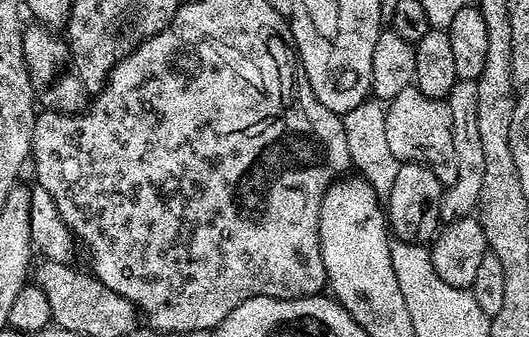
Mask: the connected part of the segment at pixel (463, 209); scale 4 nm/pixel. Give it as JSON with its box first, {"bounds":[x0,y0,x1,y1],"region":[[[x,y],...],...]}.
{"bounds":[439,80,485,222],"region":[[[456,80],[446,102],[449,106],[449,114],[453,114],[453,154],[457,158],[457,178],[450,186],[444,187],[439,218],[440,221],[450,222],[462,216],[470,216],[478,209],[481,181],[483,175],[485,175],[485,157],[481,151],[481,138],[477,127],[477,86],[475,81]]]}

